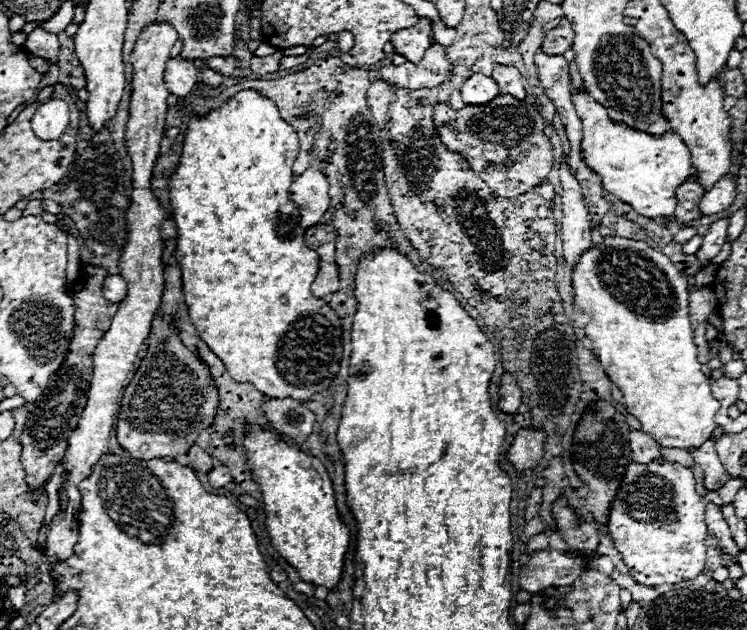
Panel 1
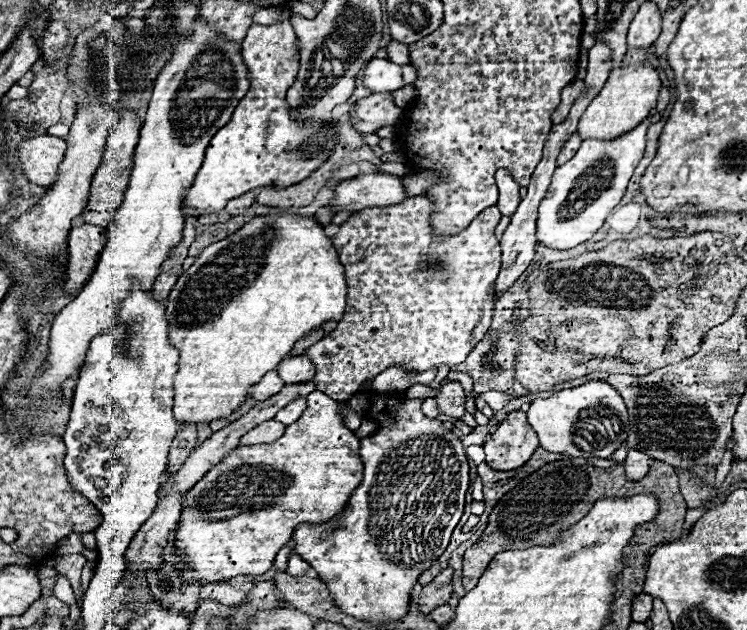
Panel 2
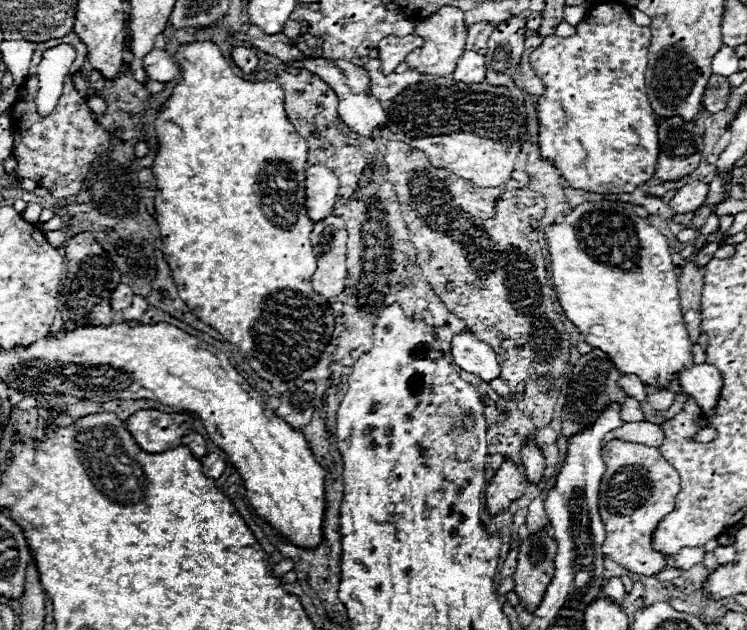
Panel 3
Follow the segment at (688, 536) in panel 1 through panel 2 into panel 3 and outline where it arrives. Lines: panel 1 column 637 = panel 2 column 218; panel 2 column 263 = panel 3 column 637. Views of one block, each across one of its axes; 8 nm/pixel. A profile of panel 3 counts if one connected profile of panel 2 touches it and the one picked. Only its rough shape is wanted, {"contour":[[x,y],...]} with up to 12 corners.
{"contour":[[602,448],[602,552],[656,576],[652,548],[676,508],[680,476],[658,448]]}

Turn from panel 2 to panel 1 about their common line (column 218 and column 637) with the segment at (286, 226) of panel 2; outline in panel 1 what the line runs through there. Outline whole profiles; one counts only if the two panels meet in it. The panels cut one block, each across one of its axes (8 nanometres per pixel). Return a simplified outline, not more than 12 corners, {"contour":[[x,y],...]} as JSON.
{"contour":[[602,236],[574,304],[624,406],[698,448],[720,402],[696,358],[686,276]]}

